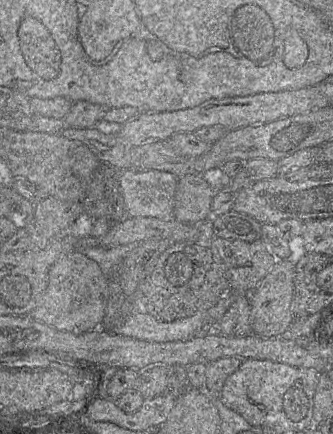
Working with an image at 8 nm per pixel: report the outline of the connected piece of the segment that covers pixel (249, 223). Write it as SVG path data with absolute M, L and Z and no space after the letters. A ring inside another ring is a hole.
M234 210L220 216L212 216L214 235L227 240L249 243L261 241L262 224L256 219Z

